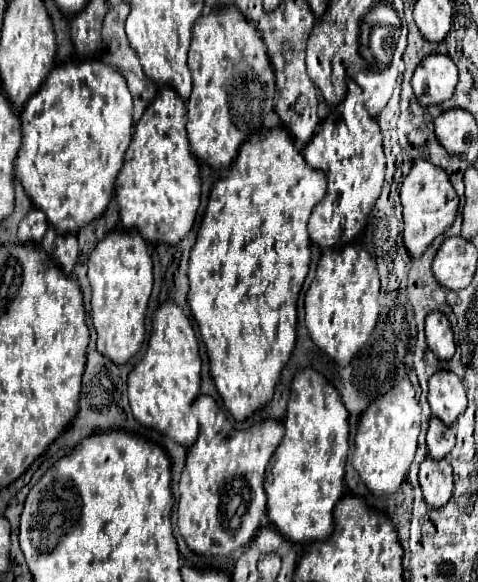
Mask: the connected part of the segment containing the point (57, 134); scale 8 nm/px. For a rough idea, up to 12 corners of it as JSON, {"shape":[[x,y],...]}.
{"shape":[[52,69],[16,179],[58,231],[104,213],[132,137],[118,69]]}

